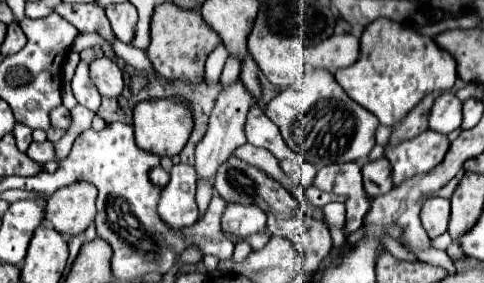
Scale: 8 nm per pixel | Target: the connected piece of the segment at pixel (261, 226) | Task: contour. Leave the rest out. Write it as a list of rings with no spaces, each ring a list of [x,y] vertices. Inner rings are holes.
[[[228,203],[222,215],[222,231],[242,239],[252,233],[262,233],[266,231],[266,213],[262,213],[258,205]]]

